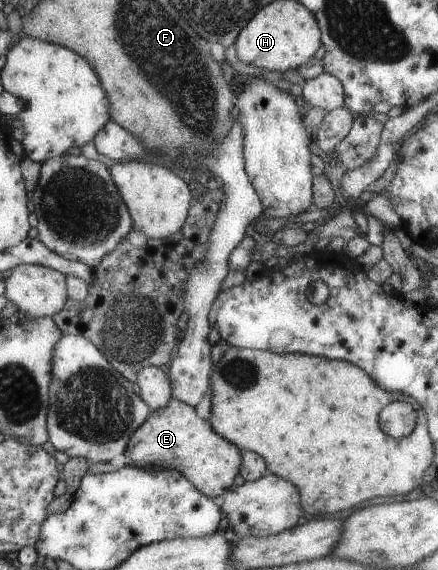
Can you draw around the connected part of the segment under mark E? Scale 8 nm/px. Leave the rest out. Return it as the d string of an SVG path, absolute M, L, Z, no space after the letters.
M171 397L165 407L149 413L128 439L119 465L177 470L193 488L216 501L233 483L241 463L241 451L226 439L219 437L207 420L199 418L190 406Z

